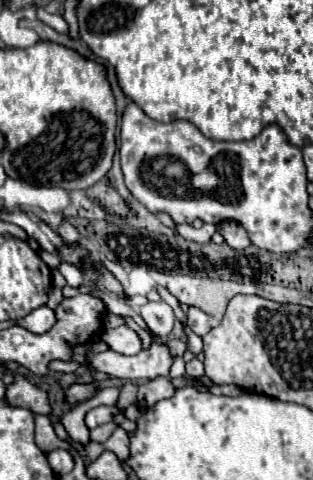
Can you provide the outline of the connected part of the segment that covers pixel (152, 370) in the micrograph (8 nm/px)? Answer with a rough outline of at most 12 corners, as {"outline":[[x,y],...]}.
{"outline":[[148,329],[152,343],[134,357],[106,351],[90,365],[124,381],[168,375],[174,357]]}

